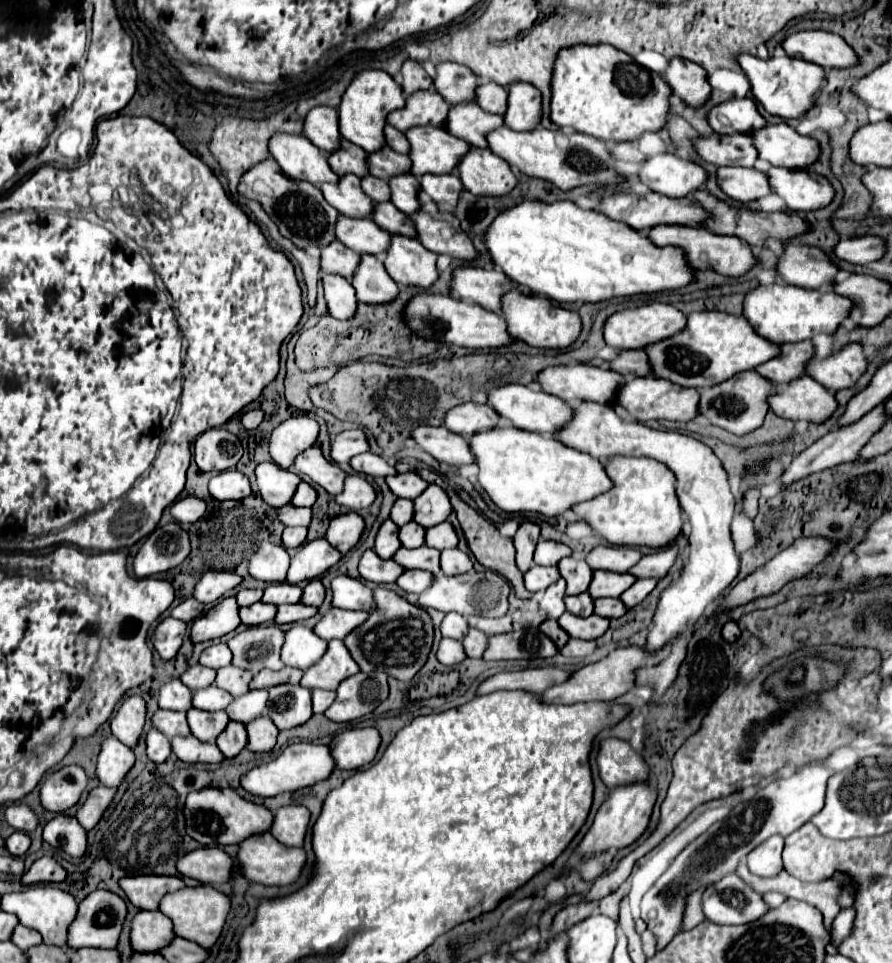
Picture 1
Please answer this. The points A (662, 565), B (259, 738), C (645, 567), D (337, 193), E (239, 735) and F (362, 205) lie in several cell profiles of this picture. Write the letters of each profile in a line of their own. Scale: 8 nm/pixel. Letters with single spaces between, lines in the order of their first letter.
A C
B
D F
E

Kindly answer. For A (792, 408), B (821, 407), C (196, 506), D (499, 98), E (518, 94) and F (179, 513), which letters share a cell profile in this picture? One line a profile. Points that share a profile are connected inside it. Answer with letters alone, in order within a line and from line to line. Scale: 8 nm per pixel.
A B
C F
D
E

